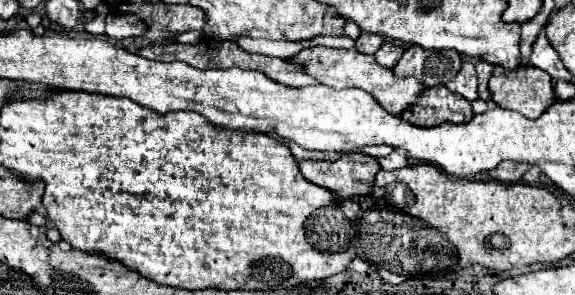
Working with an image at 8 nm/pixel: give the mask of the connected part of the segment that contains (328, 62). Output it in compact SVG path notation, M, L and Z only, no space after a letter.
M312 47L312 49L302 49L300 53L292 55L286 59L288 63L300 67L306 75L312 79L326 83L332 89L342 89L342 87L360 87L368 91L388 113L392 115L402 115L402 111L416 103L416 95L424 89L424 85L414 79L414 77L404 77L398 79L394 73L386 67L380 67L374 61L374 55L364 55L356 49L328 49L328 47Z

